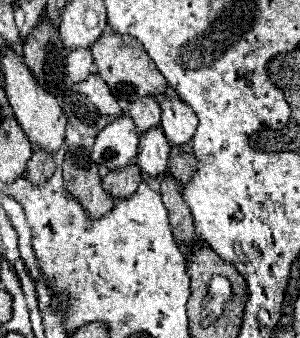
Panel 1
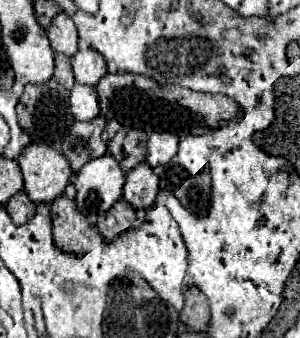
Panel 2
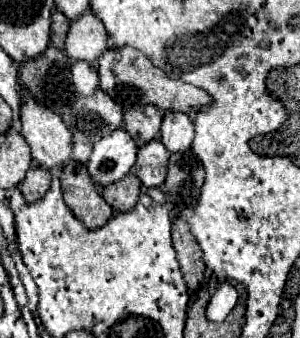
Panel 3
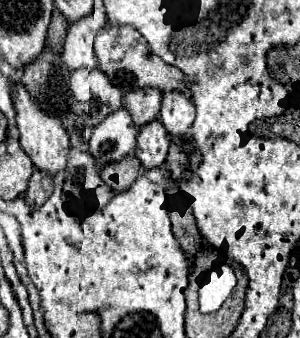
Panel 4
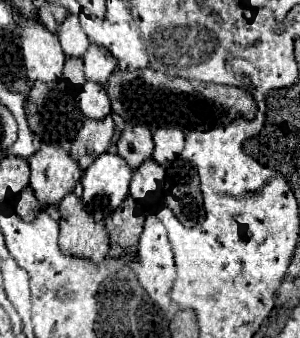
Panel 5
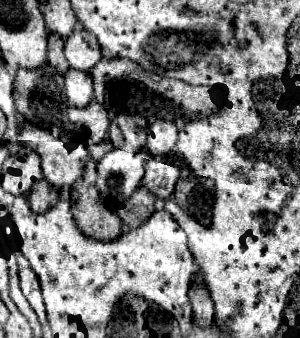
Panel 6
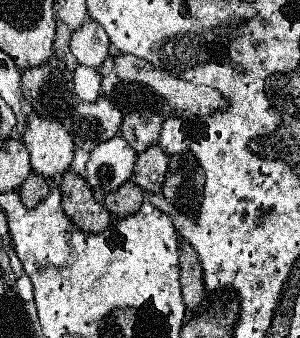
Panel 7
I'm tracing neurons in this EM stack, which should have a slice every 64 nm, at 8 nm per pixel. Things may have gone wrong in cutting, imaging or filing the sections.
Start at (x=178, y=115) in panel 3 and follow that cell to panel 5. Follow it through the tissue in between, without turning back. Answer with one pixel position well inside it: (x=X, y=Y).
(x=169, y=143)

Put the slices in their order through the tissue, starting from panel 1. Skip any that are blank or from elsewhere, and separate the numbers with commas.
1, 4, 3, 7, 6, 2, 5

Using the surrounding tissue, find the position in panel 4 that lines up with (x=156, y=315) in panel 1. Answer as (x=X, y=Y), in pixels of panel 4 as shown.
(x=155, y=301)

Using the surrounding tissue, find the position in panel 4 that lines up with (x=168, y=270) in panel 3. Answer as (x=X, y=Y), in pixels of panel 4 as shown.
(x=167, y=256)

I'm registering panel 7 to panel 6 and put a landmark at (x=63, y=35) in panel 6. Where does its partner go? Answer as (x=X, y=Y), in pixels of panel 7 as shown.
(x=74, y=36)

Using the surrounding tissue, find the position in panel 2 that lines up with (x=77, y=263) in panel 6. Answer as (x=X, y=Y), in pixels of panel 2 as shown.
(x=58, y=270)

